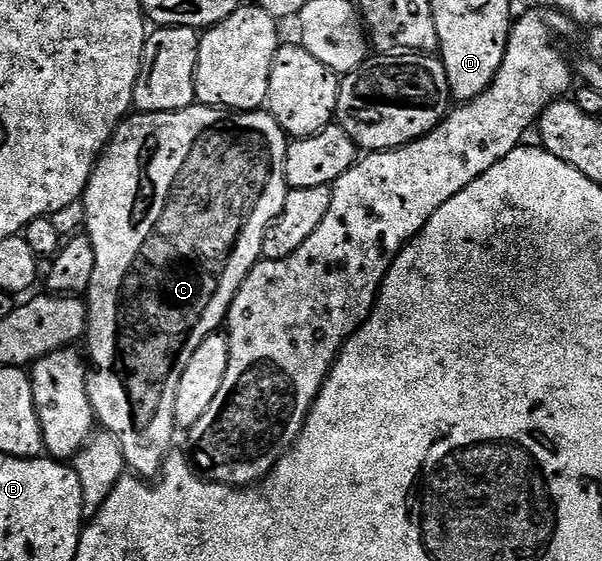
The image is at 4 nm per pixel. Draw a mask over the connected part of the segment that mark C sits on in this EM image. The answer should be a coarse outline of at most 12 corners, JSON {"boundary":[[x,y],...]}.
{"boundary":[[269,110],[131,114],[84,196],[95,420],[176,385],[284,209]]}

